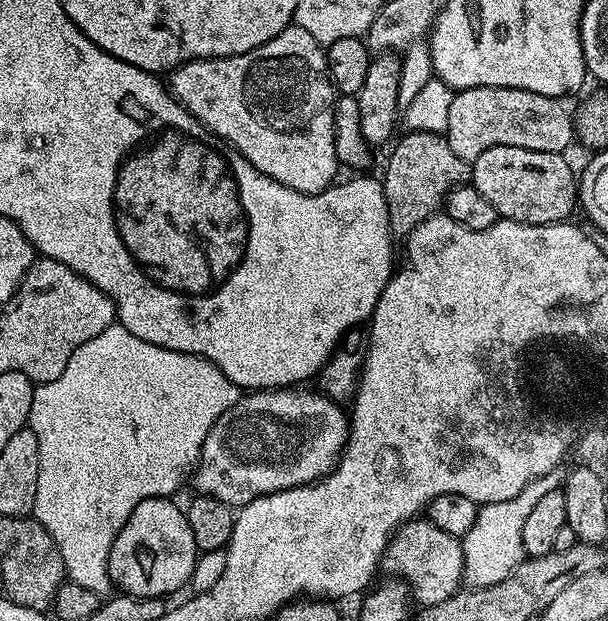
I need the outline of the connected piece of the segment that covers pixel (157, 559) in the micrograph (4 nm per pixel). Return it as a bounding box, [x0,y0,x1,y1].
[108,497,198,598]

